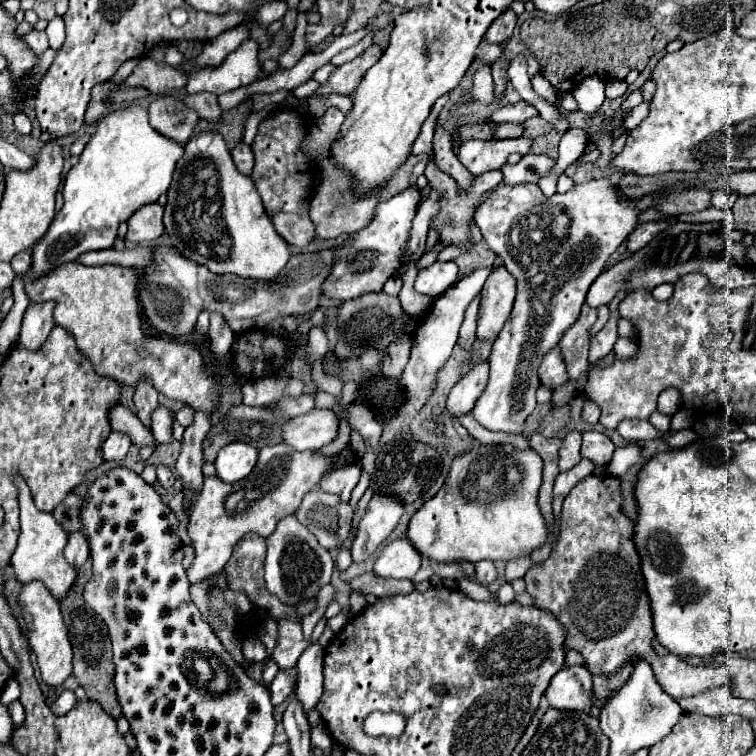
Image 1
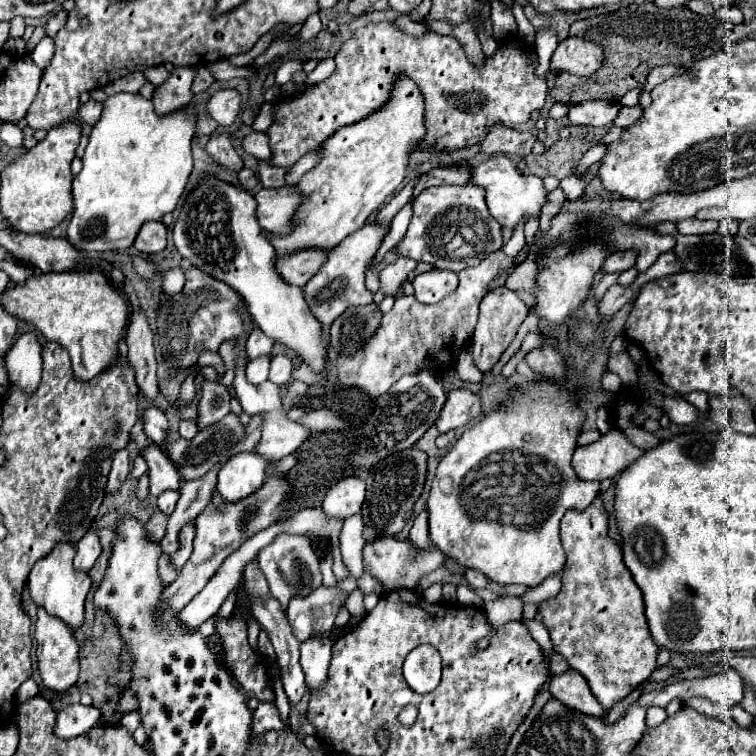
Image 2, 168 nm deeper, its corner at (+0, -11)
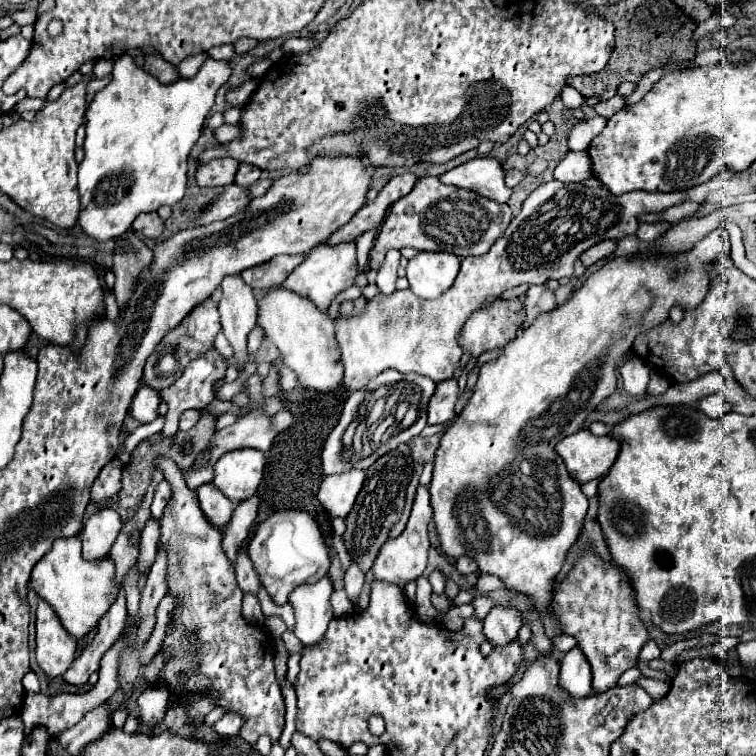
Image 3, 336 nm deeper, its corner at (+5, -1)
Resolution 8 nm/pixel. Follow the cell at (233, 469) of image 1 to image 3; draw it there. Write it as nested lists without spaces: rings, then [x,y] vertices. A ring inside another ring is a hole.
[[[239,449],[219,457],[215,463],[215,487],[229,497],[233,503],[239,503],[251,497],[263,477],[265,455],[259,449]]]

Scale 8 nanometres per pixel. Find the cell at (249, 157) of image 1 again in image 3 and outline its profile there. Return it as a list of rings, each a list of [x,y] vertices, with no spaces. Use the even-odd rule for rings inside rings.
[[[241,163],[239,165],[239,171],[235,175],[235,183],[243,185],[243,187],[251,187],[261,175],[261,169],[255,167],[255,165],[249,165],[249,163]]]

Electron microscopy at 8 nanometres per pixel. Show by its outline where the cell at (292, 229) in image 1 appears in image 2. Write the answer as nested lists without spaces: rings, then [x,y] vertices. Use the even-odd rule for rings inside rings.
[[[280,187],[280,189],[260,189],[254,195],[258,207],[256,217],[264,231],[284,235],[292,229],[292,217],[302,201],[294,187]]]

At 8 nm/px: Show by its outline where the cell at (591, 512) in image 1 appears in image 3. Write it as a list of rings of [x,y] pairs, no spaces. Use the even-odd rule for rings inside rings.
[[[585,549],[575,561],[569,575],[555,587],[551,599],[551,615],[565,635],[577,641],[593,671],[595,693],[617,687],[619,677],[637,665],[639,651],[649,641],[649,631],[639,617],[631,579],[615,563],[605,563],[595,551]]]

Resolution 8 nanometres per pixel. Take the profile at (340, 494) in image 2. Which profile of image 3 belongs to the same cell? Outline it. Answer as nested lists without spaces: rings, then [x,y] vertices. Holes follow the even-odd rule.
[[[363,471],[327,475],[321,481],[317,499],[323,505],[323,509],[327,509],[331,515],[347,517],[359,495],[359,489],[363,487],[363,479],[365,479]]]

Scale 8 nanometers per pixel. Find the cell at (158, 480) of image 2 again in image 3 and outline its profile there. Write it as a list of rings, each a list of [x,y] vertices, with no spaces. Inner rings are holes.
[[[169,457],[155,459],[155,471],[161,471],[165,481],[171,485],[173,497],[167,503],[167,509],[161,517],[163,521],[163,537],[159,545],[167,545],[171,549],[171,577],[169,577],[169,593],[183,601],[183,609],[179,609],[179,625],[171,629],[171,637],[163,643],[159,657],[151,665],[147,665],[143,679],[151,685],[157,685],[159,679],[165,679],[167,687],[175,693],[207,693],[217,701],[217,705],[229,707],[243,715],[245,725],[241,729],[241,737],[247,743],[255,743],[261,735],[269,735],[273,741],[281,737],[285,725],[285,703],[281,689],[275,679],[273,667],[273,647],[265,641],[265,629],[253,627],[241,617],[241,599],[243,591],[235,581],[233,565],[227,561],[221,551],[221,533],[207,521],[203,515],[197,493],[187,487],[183,471]]]

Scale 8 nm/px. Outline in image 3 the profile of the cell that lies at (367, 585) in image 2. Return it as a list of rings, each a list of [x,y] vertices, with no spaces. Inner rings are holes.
[[[399,445],[397,449],[385,453],[365,471],[363,489],[359,491],[357,501],[345,519],[347,531],[343,535],[347,551],[353,557],[353,561],[361,567],[361,571],[371,569],[379,547],[387,541],[391,527],[399,521],[405,503],[405,489],[411,481],[411,475],[413,475],[413,459],[411,449],[407,445]]]

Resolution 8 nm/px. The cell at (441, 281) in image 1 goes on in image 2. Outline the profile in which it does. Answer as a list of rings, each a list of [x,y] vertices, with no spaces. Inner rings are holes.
[[[432,269],[428,273],[420,273],[414,281],[414,297],[424,305],[434,305],[444,297],[452,295],[458,287],[458,275],[452,271]]]

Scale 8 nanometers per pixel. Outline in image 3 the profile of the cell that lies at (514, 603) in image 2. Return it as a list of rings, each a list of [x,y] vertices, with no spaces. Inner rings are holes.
[[[497,605],[487,613],[483,623],[485,637],[493,645],[507,645],[517,637],[517,631],[521,627],[521,611],[511,605]]]

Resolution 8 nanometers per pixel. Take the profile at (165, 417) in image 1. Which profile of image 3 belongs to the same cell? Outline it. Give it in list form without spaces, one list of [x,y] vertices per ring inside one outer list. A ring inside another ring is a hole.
[[[143,385],[137,389],[135,397],[133,397],[133,403],[131,403],[131,415],[139,421],[139,423],[151,423],[153,419],[157,419],[157,409],[159,409],[159,395]]]

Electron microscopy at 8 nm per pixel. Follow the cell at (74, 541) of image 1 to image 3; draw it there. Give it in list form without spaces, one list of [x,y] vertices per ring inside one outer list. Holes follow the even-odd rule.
[[[103,509],[85,521],[85,527],[79,535],[83,543],[83,557],[85,559],[101,559],[109,553],[111,545],[115,543],[123,523],[119,513],[113,509]]]

